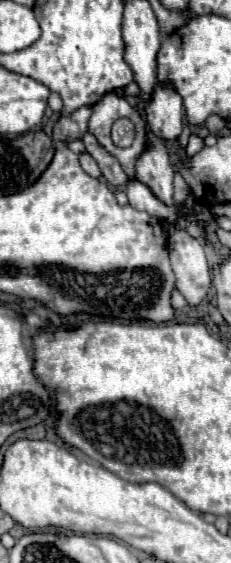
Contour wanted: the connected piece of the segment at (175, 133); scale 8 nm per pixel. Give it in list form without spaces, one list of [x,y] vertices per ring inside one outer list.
[[[170,84],[156,86],[146,106],[146,122],[162,140],[176,140],[182,132],[182,98]]]

